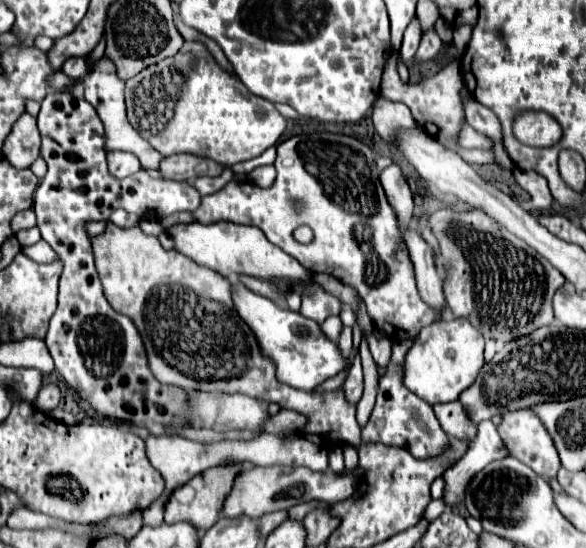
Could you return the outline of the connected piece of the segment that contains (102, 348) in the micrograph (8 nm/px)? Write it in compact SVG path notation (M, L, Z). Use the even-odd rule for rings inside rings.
M81 91L75 93L47 93L47 97L41 103L41 111L37 117L37 125L41 131L41 157L45 159L49 171L45 179L37 185L35 197L33 197L33 209L37 213L37 227L41 231L41 237L57 251L59 259L63 261L63 273L59 279L59 305L55 315L49 321L49 331L45 337L47 349L55 361L55 369L65 379L65 383L95 411L99 419L117 419L117 421L129 421L137 427L145 427L153 435L173 435L169 427L173 429L215 429L221 433L227 431L253 431L255 435L261 435L265 429L265 421L269 419L267 407L261 405L257 399L249 395L229 395L229 393L201 393L201 391L187 391L173 385L161 385L147 361L145 345L141 341L141 335L137 333L137 327L133 321L109 305L109 301L103 295L103 287L93 263L93 251L91 251L91 239L85 233L87 221L105 221L115 209L125 209L129 213L135 213L143 219L161 219L165 215L171 215L175 211L195 211L199 207L201 195L195 187L181 181L165 181L151 177L147 171L139 169L139 173L115 179L107 171L107 159L105 159L105 133L103 123L97 117L93 105L89 105Z

